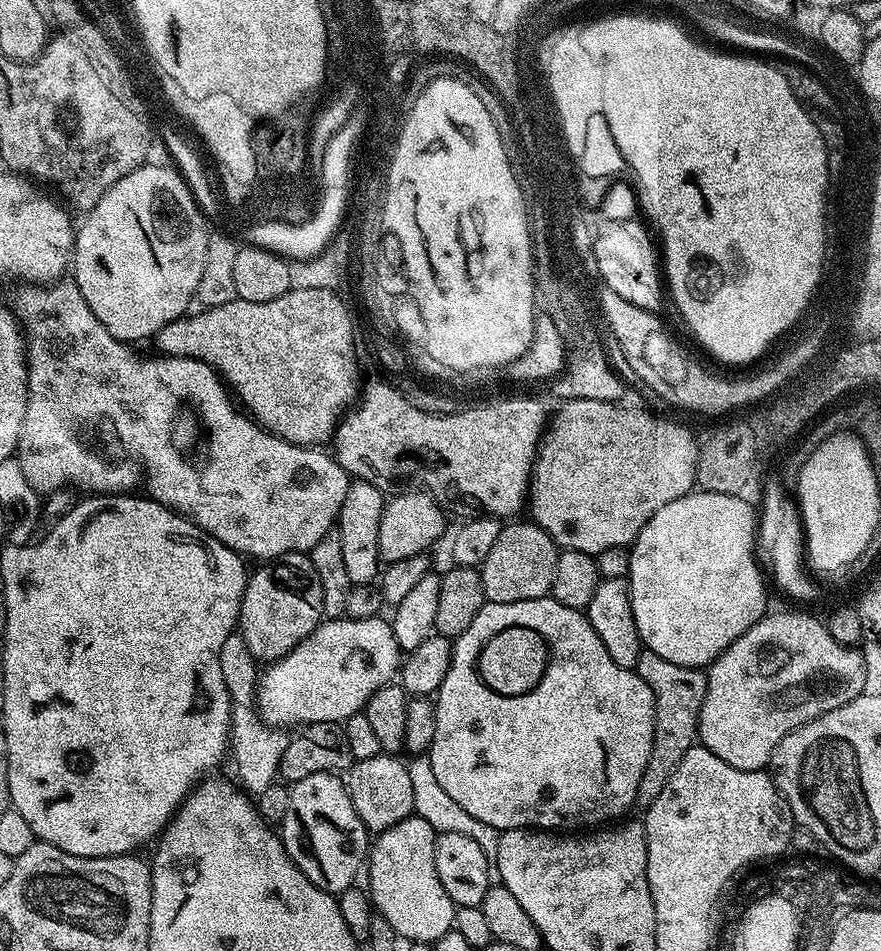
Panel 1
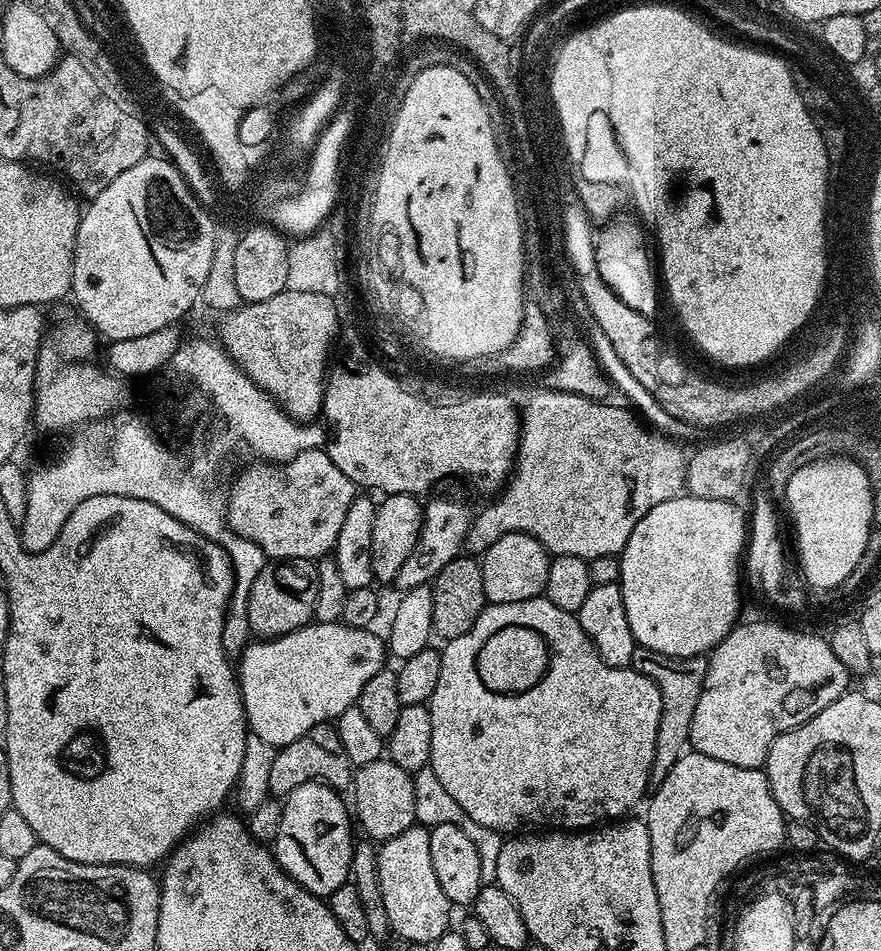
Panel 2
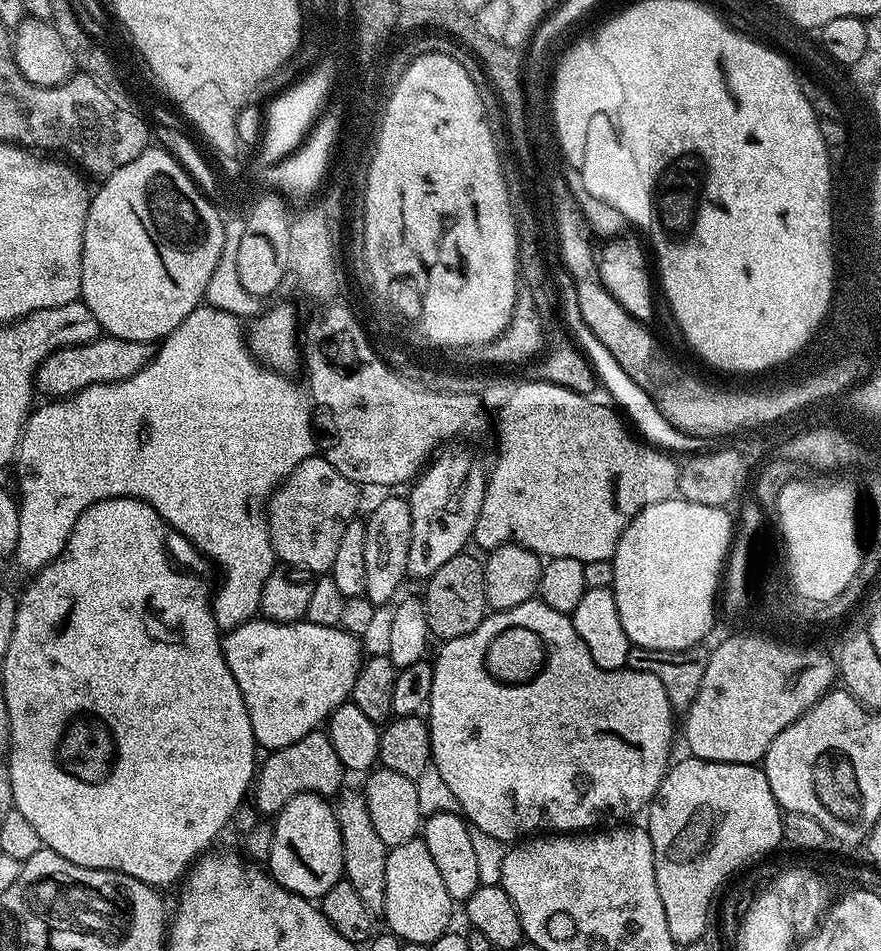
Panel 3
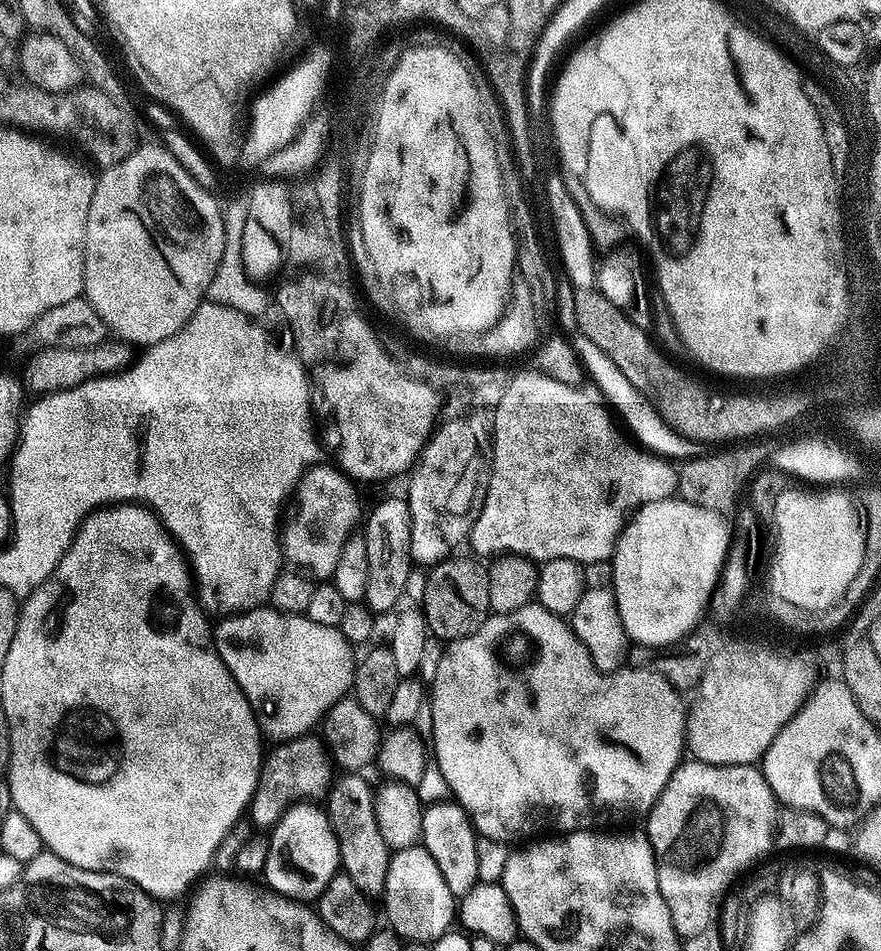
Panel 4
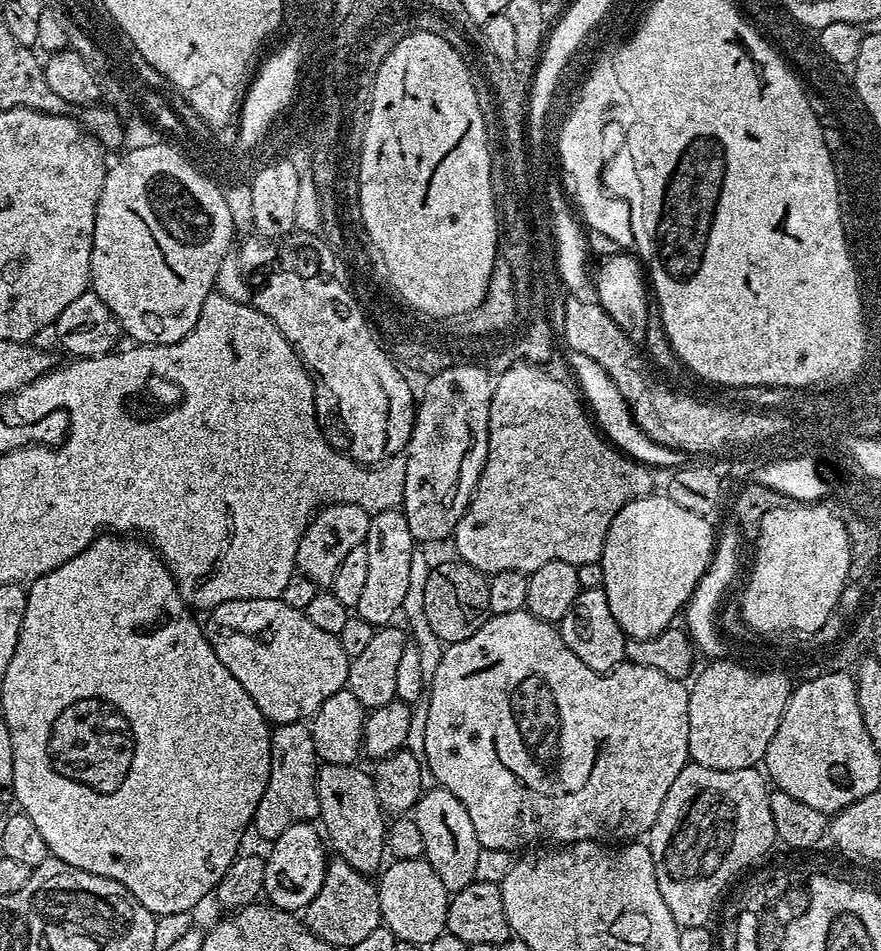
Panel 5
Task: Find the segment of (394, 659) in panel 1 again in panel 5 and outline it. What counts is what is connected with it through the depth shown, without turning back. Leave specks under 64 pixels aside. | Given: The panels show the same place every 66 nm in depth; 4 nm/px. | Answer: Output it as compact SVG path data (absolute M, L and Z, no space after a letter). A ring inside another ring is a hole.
M250 598L249 600L231 600L222 602L207 613L208 621L202 627L214 654L218 654L218 662L242 682L242 690L254 698L254 706L262 710L262 714L273 725L295 724L311 717L338 690L348 683L348 665L350 658L346 650L342 650L340 637L326 634L326 630L318 630L310 618L306 618L303 610L286 606L283 598Z

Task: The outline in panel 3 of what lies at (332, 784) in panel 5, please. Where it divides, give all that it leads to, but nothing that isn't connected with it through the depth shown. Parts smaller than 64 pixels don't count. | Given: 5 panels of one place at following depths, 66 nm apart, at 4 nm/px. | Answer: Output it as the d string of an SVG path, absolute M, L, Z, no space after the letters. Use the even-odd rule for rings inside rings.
M359 787L341 788L334 800L334 811L338 830L342 834L344 876L362 897L366 910L370 910L373 918L383 917L386 906L386 858L390 850L384 845L382 838L378 838L374 822L370 822L370 810L366 806L363 791Z

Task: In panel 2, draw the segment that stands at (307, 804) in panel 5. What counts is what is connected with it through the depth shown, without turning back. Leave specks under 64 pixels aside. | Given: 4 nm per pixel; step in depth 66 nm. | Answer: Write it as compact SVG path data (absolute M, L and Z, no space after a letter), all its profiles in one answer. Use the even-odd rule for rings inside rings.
M331 723L315 724L310 726L310 730L306 730L306 734L302 734L302 738L294 738L294 742L290 742L285 748L276 749L276 757L270 765L268 791L273 797L283 798L290 795L298 786L311 780L318 780L321 784L329 784L331 788L344 790L351 785L353 775L354 765L350 762L350 758L346 758L346 750L342 747L342 738L338 738L335 727Z

